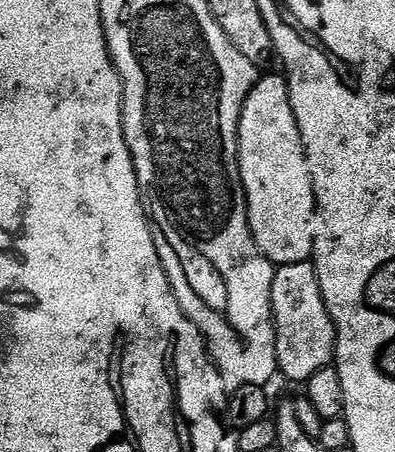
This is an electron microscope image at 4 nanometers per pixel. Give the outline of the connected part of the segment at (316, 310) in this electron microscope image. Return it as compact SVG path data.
M317 277L282 278L271 288L271 308L274 319L274 347L278 370L290 382L309 383L321 370L335 361L334 323L322 299Z

